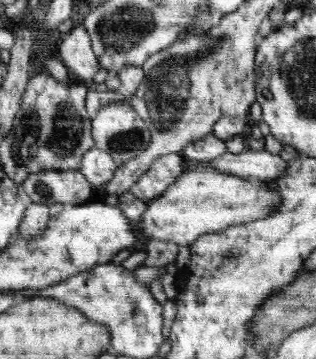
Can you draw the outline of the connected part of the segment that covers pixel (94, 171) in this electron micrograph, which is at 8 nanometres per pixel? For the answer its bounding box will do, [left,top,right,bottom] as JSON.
[79,147,118,189]

